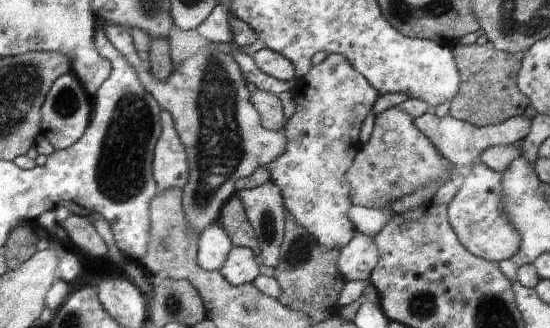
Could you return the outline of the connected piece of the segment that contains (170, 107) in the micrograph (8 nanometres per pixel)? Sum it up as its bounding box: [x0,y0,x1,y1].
[104,25,286,236]

